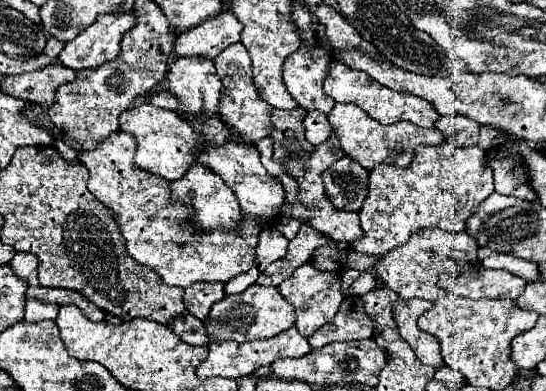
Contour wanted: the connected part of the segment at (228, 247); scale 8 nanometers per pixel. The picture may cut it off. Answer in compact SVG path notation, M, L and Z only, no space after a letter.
M115 133L109 135L97 149L93 151L81 151L79 159L83 165L87 165L91 177L89 177L89 191L113 211L115 223L121 229L121 235L127 241L127 253L141 265L153 269L167 285L177 285L177 287L189 287L197 281L221 281L227 283L231 277L245 273L251 267L251 259L255 255L255 245L257 245L257 235L263 227L267 227L267 219L255 219L243 213L243 229L235 231L213 231L211 235L199 235L191 225L187 225L187 215L191 211L181 205L173 203L169 195L169 181L163 181L163 177L149 175L141 171L139 167L133 165L133 155L135 155L135 139L129 133Z

